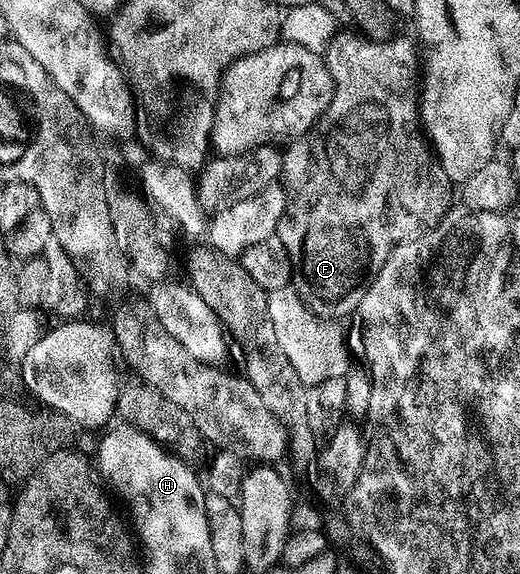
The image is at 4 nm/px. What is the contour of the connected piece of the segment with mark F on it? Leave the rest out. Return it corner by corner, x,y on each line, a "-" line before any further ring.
336,32
334,34
326,51
328,72
332,77
330,104
324,109
324,115
305,134
301,134
300,137
291,139
287,143
287,146
289,145
288,151
285,149
282,154
284,163
280,173
284,191
288,194
288,207
284,213
284,218
280,221
278,237
282,240
282,244
292,261
295,289
308,300
321,298
324,302
336,302
339,298
346,297
347,294
354,293
353,295
355,295
361,287
376,277
376,273
384,267
390,252
399,242
405,242
407,238
413,237
425,223
435,224
439,222
450,209
450,203
448,203
450,179
446,176
444,169
440,167
440,159
436,157
420,125
417,43
413,39
412,43
408,38
396,38
397,36
389,36
383,40
373,40
363,33
355,33
342,34
342,32

